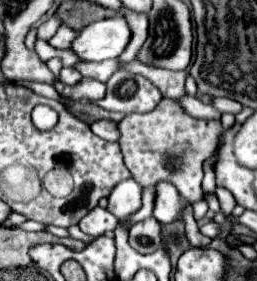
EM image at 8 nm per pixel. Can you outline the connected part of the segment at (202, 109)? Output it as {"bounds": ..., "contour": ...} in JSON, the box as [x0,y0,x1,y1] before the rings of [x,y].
{"bounds":[176,96,220,120],"contour":[[[182,96],[176,100],[180,106],[189,114],[195,116],[206,116],[206,120],[220,120],[220,112],[216,108],[212,108],[210,104],[200,102],[194,96]]]}

